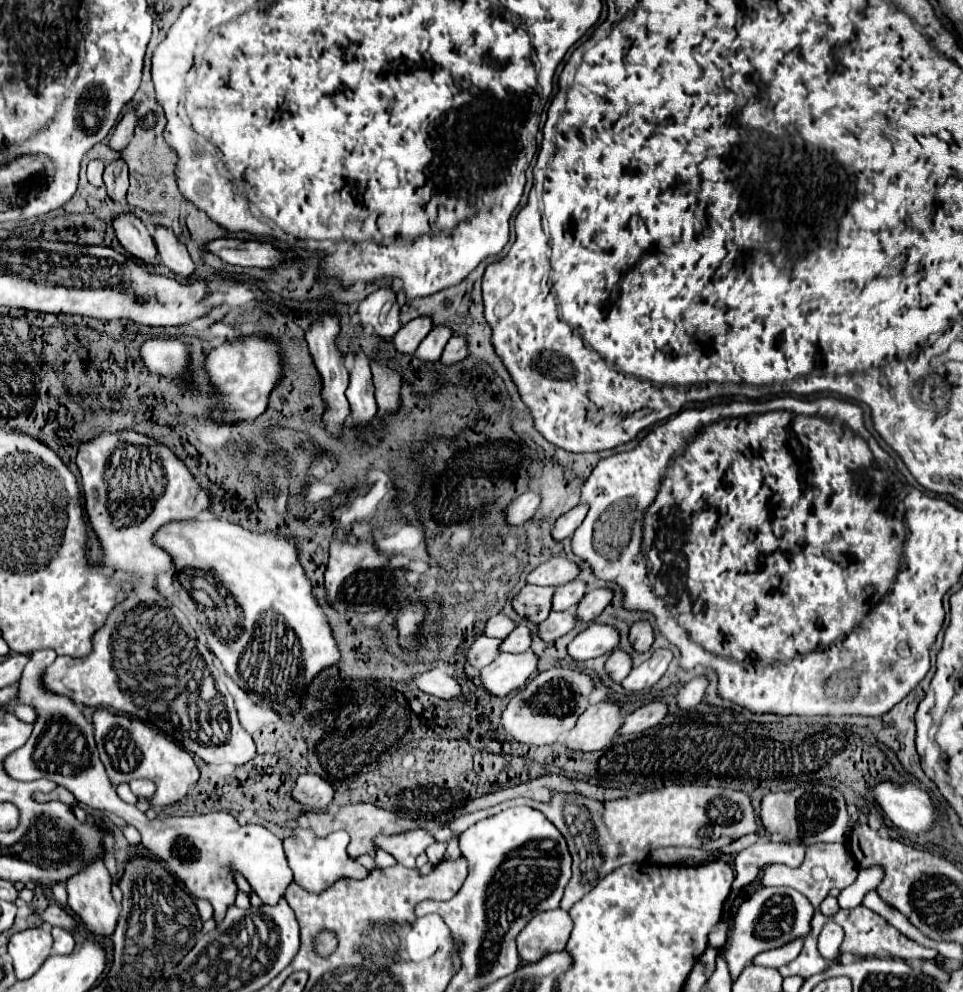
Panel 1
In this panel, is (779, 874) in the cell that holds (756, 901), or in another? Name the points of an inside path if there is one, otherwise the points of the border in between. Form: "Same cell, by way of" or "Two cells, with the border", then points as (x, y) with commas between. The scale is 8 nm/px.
Two cells, with the border (759, 883), (768, 887), (788, 887), (798, 890), (811, 902), (814, 911)

